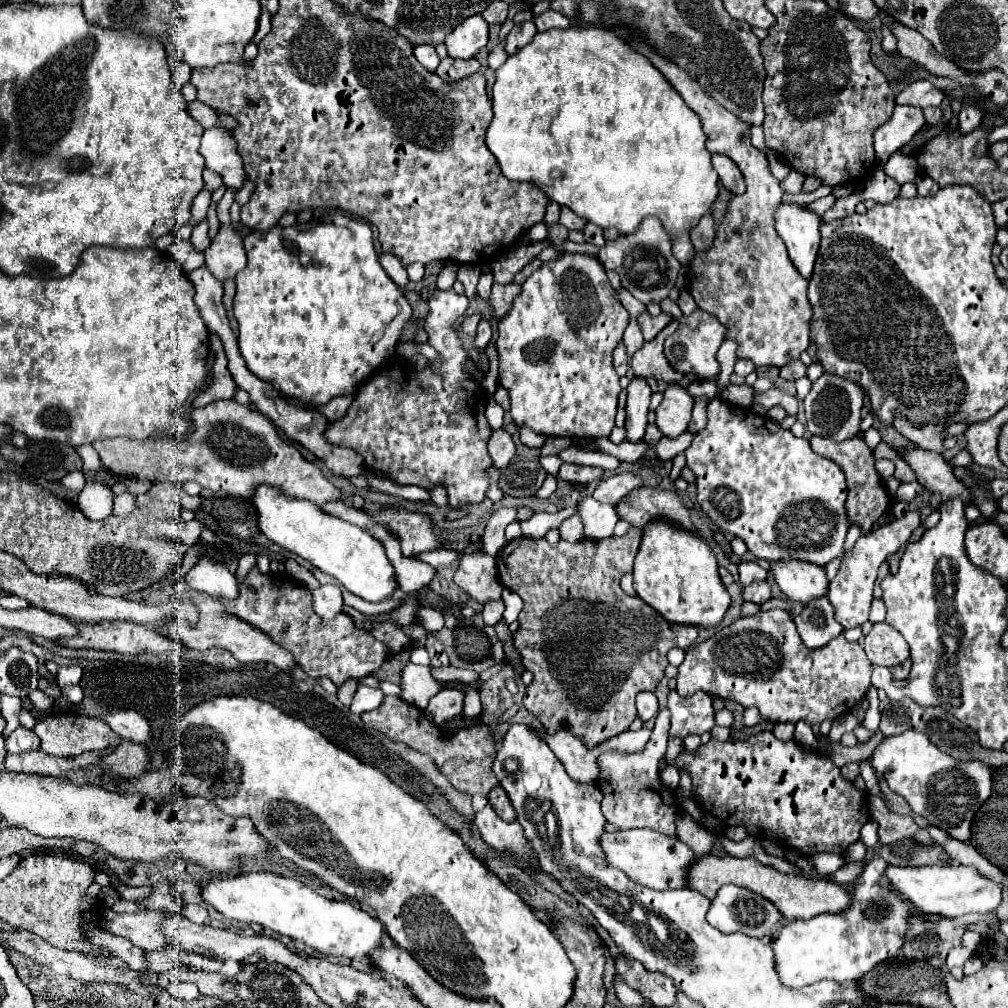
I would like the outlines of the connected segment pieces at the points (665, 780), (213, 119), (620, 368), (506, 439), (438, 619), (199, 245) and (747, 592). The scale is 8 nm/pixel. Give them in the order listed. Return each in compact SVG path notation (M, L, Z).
M667 766L660 772L660 779L666 788L674 789L679 784L679 771L675 766Z
M193 101L189 103L189 113L201 121L201 125L215 125L217 123L217 111L210 106L205 105L199 101Z
M619 343L617 349L613 351L613 367L617 371L619 377L625 377L627 375L627 369L629 369L629 357L625 353L625 345Z
M503 429L493 431L489 441L487 441L487 451L489 451L489 457L493 461L493 467L497 467L497 469L507 467L507 463L515 455L515 445L513 445L511 435Z
M419 606L415 619L422 619L425 617L425 623L420 623L427 632L435 632L441 630L445 625L444 616L440 611L432 608Z
M201 221L199 225L193 227L193 233L191 233L191 245L197 253L205 253L209 247L211 247L211 239L207 235L207 221Z
M755 581L747 587L743 587L743 599L751 601L755 605L763 605L769 597L771 597L771 589L769 589L767 581Z

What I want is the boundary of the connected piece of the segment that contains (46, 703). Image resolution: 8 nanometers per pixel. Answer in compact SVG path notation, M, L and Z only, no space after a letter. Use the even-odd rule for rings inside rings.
M33 691L31 693L31 703L33 703L35 709L41 709L41 711L51 709L51 705L53 705L53 701L45 693L41 693L41 691Z

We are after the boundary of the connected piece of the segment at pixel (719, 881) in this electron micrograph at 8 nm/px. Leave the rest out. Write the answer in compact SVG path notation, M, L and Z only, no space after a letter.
M703 855L697 857L689 867L687 867L687 875L685 875L685 887L691 891L699 891L701 895L705 895L709 901L715 899L717 891L723 885L737 885L743 889L749 889L753 893L763 895L765 899L769 899L773 905L779 907L779 911L783 911L783 915L789 921L807 921L815 915L821 913L841 913L849 907L851 903L851 895L847 891L843 891L841 885L829 883L829 881L813 881L813 879L805 879L801 875L787 875L787 873L779 873L773 867L761 865L755 859L737 859L731 855L725 857L715 857L715 855Z

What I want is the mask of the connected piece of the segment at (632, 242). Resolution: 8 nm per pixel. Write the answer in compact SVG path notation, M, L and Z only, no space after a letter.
M643 219L635 235L621 235L617 241L607 241L597 259L603 265L613 265L611 269L619 273L621 285L643 305L661 303L675 285L677 273L681 269L679 261L671 255L671 239L667 239L667 233L663 227L659 227L657 219Z

